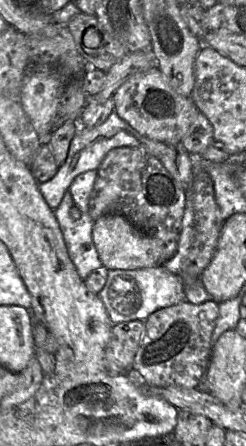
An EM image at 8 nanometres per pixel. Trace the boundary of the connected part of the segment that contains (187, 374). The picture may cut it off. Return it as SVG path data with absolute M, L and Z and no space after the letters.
M182 301L155 311L145 321L144 335L132 368L137 370L151 386L198 388L212 356L211 337L218 313L219 305L214 301L198 305Z

